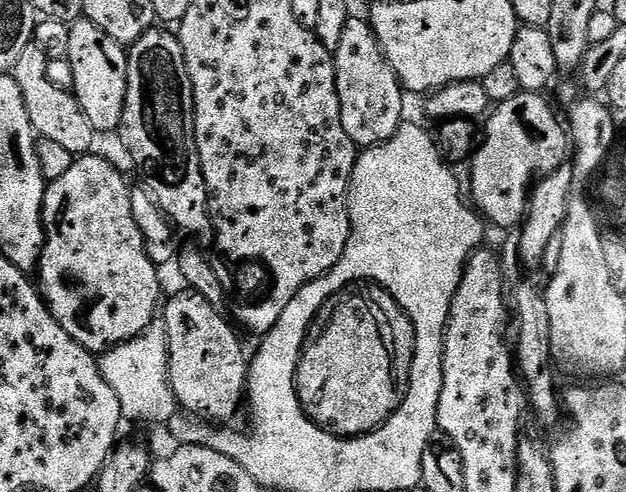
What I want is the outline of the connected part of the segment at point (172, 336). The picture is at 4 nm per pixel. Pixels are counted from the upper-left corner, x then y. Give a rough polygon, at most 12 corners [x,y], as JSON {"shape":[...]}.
{"shape":[[181,292],[164,320],[170,387],[187,414],[233,422],[246,396],[235,326]]}

